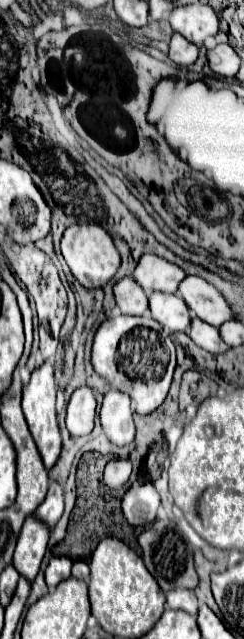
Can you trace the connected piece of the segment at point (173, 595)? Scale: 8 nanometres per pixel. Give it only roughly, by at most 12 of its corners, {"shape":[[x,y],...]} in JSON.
{"shape":[[191,589],[167,591],[167,607],[195,617],[197,597]]}

